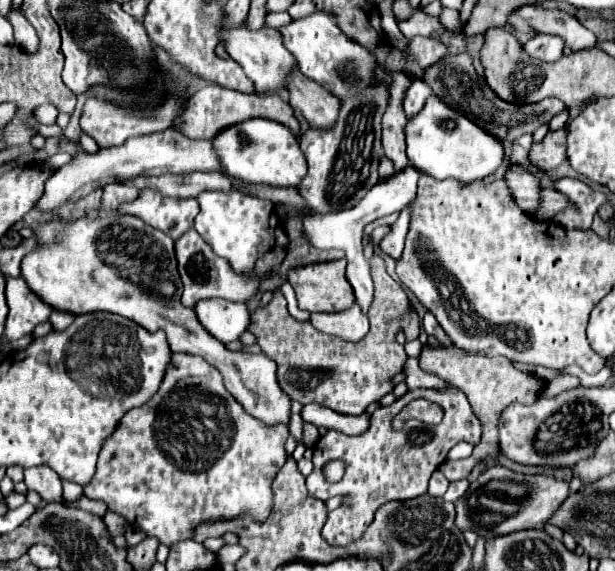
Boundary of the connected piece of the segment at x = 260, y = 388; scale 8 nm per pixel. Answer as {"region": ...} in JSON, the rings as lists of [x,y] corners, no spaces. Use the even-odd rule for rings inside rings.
{"region":[[[110,216],[110,218],[78,218],[68,224],[44,224],[38,230],[34,230],[34,236],[64,236],[60,242],[48,240],[40,250],[28,254],[22,260],[22,278],[26,280],[28,288],[36,292],[46,304],[50,304],[56,310],[68,310],[74,314],[86,314],[86,312],[110,312],[120,314],[124,318],[134,320],[148,332],[164,330],[168,336],[168,344],[174,352],[194,354],[202,356],[208,364],[212,364],[222,376],[224,386],[238,402],[256,418],[260,418],[266,424],[288,424],[290,416],[290,398],[282,392],[276,378],[276,362],[270,360],[264,354],[248,354],[248,352],[232,352],[222,342],[218,342],[212,334],[206,334],[206,328],[198,322],[198,316],[192,308],[184,308],[180,304],[182,296],[182,280],[178,274],[178,262],[174,254],[174,240],[166,236],[162,230],[156,230],[142,222],[136,216]],[[102,230],[134,230],[132,242],[112,240],[106,238],[104,250],[102,250]]]}

